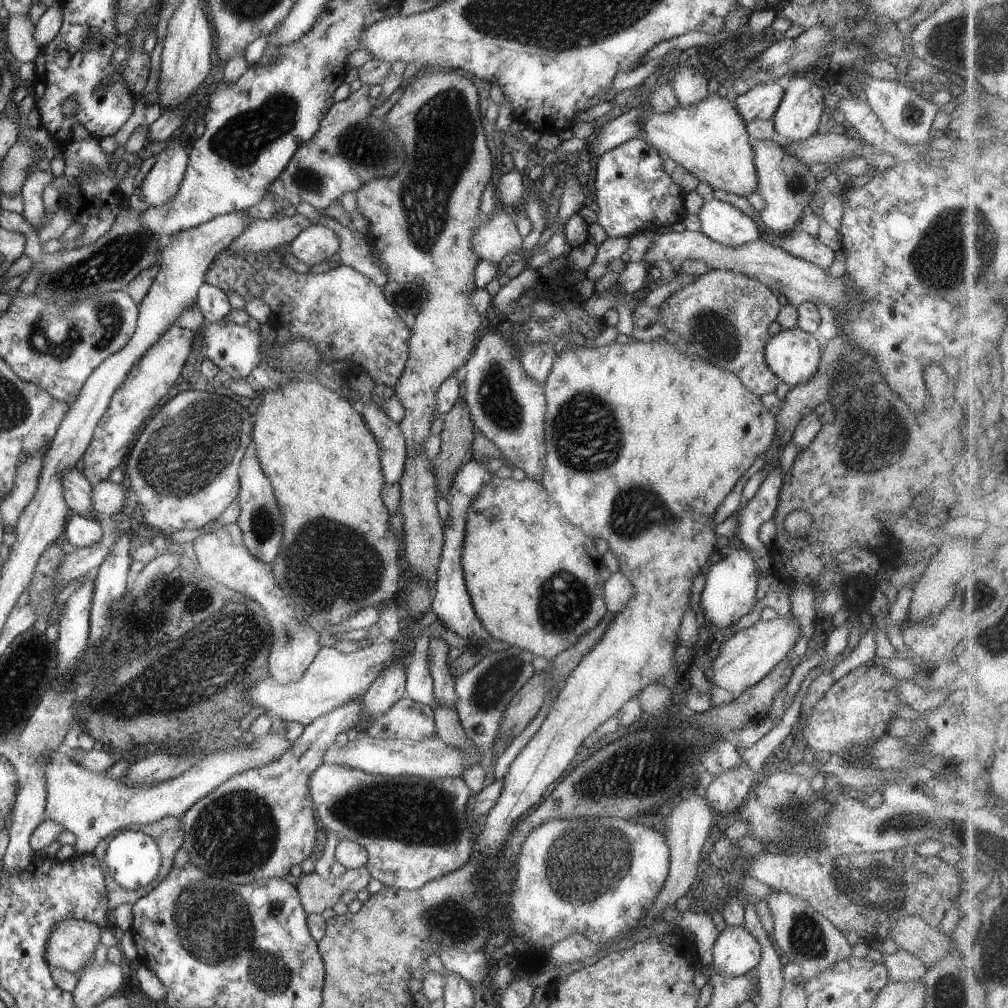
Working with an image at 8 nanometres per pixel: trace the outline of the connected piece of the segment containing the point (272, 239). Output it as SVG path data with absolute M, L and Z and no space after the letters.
M297 211L293 216L285 215L284 218L254 219L226 249L237 253L274 251L279 246L289 245L298 234L312 225L320 224Z

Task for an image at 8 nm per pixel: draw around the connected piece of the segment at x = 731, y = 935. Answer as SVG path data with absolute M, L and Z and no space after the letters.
M726 925L714 943L715 971L725 977L742 976L760 962L762 945L744 925Z

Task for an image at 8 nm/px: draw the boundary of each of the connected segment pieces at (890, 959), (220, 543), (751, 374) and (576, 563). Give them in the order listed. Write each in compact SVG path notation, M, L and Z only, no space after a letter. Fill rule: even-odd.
M903 948L887 955L884 964L889 974L889 982L922 981L928 969L920 958Z
M237 523L199 535L193 541L193 548L202 571L216 578L220 584L241 592L247 599L260 604L261 612L269 620L274 632L274 642L268 657L269 674L283 685L296 682L322 648L318 642L320 634L314 632L309 622L301 623L296 619L298 611L276 582L272 564L266 564L250 554L244 546L243 534Z
M710 269L688 286L671 294L657 309L667 330L674 330L678 336L684 338L694 356L698 356L706 365L734 373L750 392L761 397L768 392L775 392L780 384L779 378L763 358L764 347L770 340L768 327L777 320L780 307L778 294L759 280L726 269Z
M494 474L490 482L485 484L482 490L471 500L470 506L467 508L465 531L466 536L463 540L461 556L465 585L476 616L481 620L484 628L492 638L508 642L510 646L531 652L535 657L544 656L544 658L551 660L557 654L576 644L581 636L594 629L607 615L607 608L603 599L603 584L609 579L611 573L598 557L593 539L560 516L559 506L551 501L547 490L535 480L526 477L517 481L512 477L499 478Z

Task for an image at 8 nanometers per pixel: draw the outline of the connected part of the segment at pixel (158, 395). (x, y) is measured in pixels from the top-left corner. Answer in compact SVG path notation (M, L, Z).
M197 303L181 312L181 315L164 331L159 339L136 361L126 378L115 388L108 410L97 420L92 442L83 454L83 473L93 484L98 484L110 476L110 472L120 466L126 454L132 450L141 436L142 426L152 418L154 408L170 392L180 375L192 369L192 344L196 334L211 322L205 318Z

